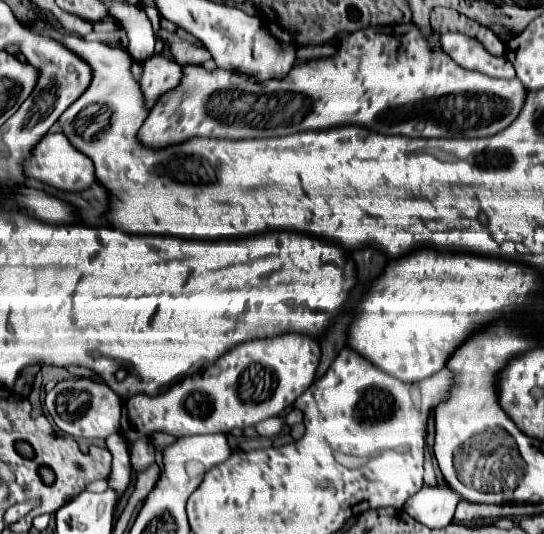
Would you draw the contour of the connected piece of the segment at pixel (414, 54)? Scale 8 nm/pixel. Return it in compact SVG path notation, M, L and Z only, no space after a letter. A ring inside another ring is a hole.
M414 24L358 30L340 40L336 56L294 66L288 72L288 78L268 82L256 82L250 76L220 68L210 72L200 66L184 66L184 82L172 90L172 94L160 98L152 108L138 132L138 140L148 148L164 150L190 138L268 138L288 136L302 130L328 130L344 124L358 124L378 134L400 134L410 138L482 138L510 126L526 96L522 82L518 78L498 80L456 66L456 62L440 50L438 38L438 34L432 34L430 40L424 40ZM418 122L424 122L422 130L416 128Z

